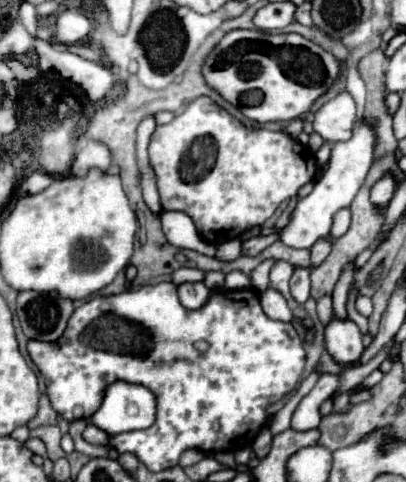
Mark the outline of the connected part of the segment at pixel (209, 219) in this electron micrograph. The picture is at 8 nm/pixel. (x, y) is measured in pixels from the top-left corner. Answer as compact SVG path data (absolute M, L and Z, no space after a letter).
M210 97L194 99L168 125L158 125L152 135L148 153L156 173L162 207L188 213L196 229L200 231L200 237L204 237L204 241L212 245L236 239L244 231L264 225L274 215L278 205L294 197L300 187L314 179L318 171L316 159L310 149L306 151L306 147L302 147L288 133L246 127Z

